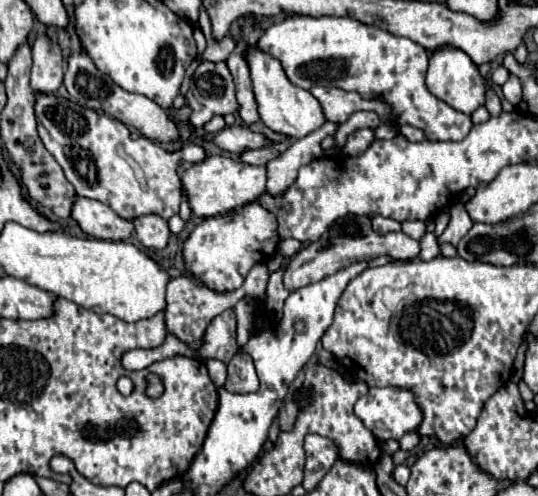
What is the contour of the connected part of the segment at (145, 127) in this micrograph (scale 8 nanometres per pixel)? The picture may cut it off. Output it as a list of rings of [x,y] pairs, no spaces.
[[[76,52],[68,58],[68,70],[64,74],[64,86],[70,94],[70,100],[78,102],[84,108],[92,108],[92,110],[104,110],[108,116],[124,122],[126,126],[134,126],[138,128],[146,138],[152,140],[160,140],[160,142],[170,142],[170,140],[178,140],[178,128],[176,124],[166,116],[166,110],[156,106],[156,102],[152,102],[150,98],[144,98],[140,94],[132,94],[122,90],[112,78],[108,78],[106,74],[102,74],[94,60],[86,54],[86,52]]]

